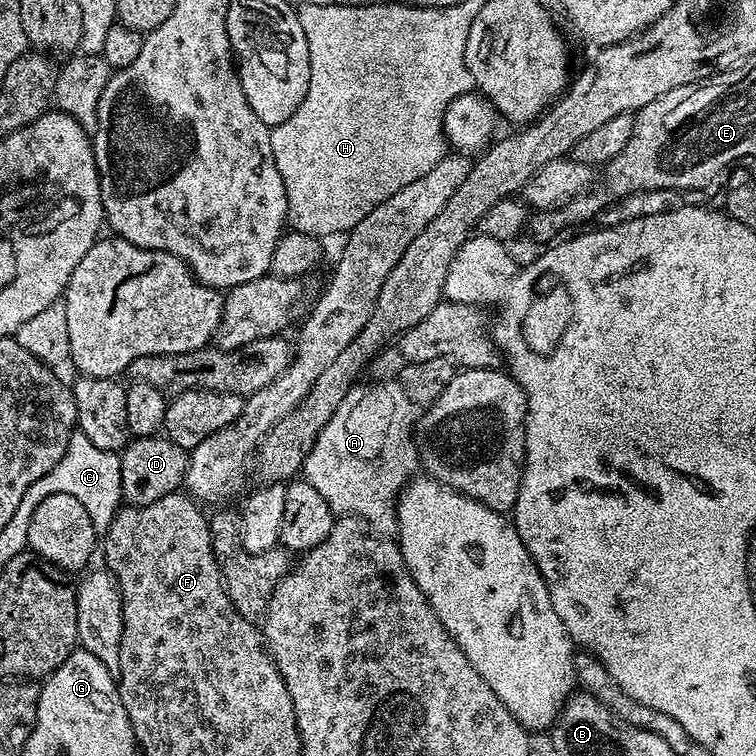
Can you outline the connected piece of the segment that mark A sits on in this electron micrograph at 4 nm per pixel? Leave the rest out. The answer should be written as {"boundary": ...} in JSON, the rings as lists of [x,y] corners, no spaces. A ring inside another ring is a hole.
{"boundary":[[[376,383],[380,384],[368,384],[365,388],[354,386],[346,394],[346,398],[342,398],[342,406],[334,410],[330,422],[326,422],[310,454],[304,459],[302,476],[310,486],[314,486],[314,490],[318,490],[318,494],[322,494],[322,498],[326,498],[333,513],[361,516],[377,533],[392,534],[397,531],[398,494],[404,491],[418,468],[414,443],[418,406],[413,400],[406,398],[399,383]]]}

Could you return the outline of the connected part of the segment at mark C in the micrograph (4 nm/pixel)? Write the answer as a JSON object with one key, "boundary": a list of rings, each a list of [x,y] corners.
{"boundary":[[[79,430],[73,431],[68,439],[67,448],[62,458],[49,474],[36,479],[30,484],[36,486],[38,501],[45,501],[52,494],[70,494],[77,498],[90,516],[92,525],[98,534],[107,533],[110,522],[119,512],[123,496],[121,494],[121,464],[117,453],[102,450]]]}

